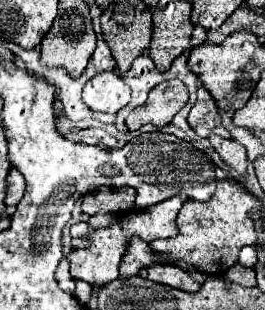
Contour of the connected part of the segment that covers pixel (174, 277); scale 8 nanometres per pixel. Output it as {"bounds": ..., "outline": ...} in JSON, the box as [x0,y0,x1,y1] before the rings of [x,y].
{"bounds":[149,265,199,293],"outline":[[[175,265],[149,267],[149,281],[163,283],[163,285],[169,285],[169,287],[177,287],[177,289],[189,291],[189,293],[195,293],[199,289],[199,285],[183,269],[175,267]]]}

